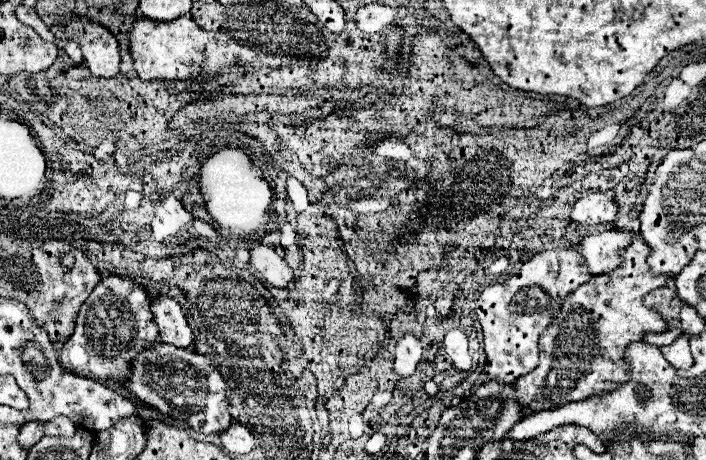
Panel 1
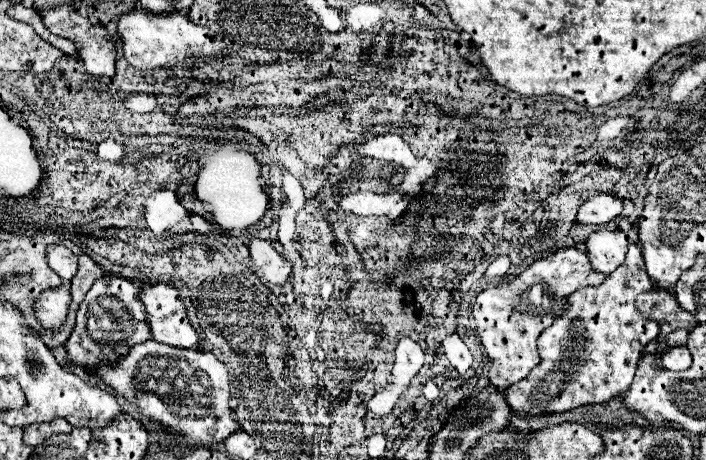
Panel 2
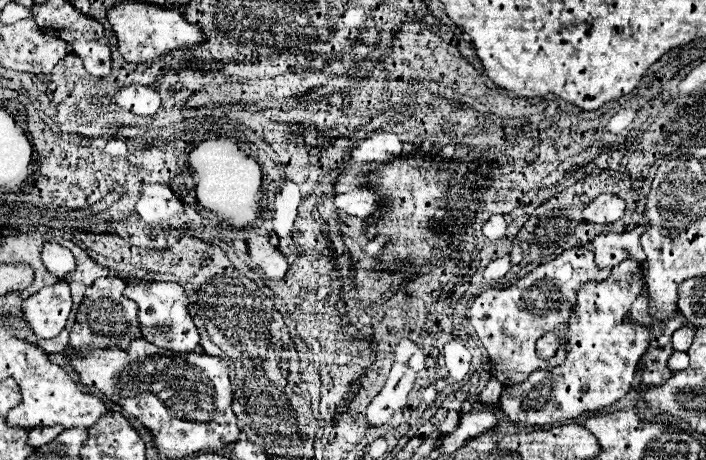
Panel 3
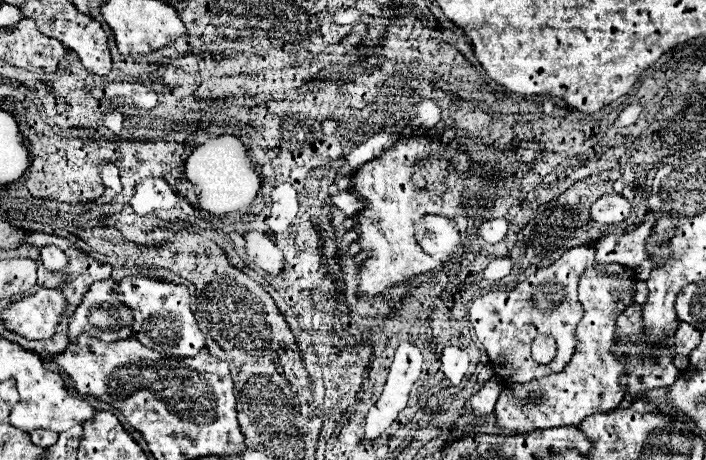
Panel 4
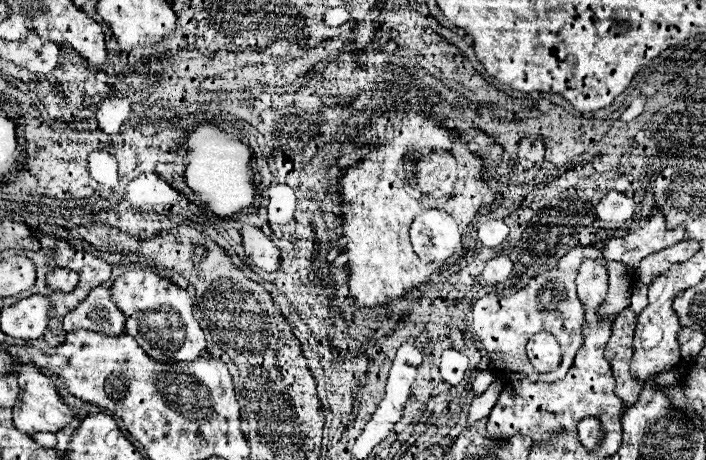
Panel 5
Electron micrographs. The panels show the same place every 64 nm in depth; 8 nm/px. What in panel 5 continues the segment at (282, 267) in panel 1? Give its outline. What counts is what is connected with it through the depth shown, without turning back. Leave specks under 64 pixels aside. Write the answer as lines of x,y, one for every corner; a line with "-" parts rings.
244,226
240,234
242,234
244,248
246,248
246,256
254,266
266,272
278,270
280,250
274,246
274,242
266,234
262,234
262,230
254,226

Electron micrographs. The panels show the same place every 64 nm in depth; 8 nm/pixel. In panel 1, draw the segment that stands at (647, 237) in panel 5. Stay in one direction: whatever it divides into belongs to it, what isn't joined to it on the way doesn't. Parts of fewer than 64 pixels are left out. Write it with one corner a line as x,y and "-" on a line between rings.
608,230
602,234
590,234
580,240
578,250
592,274
608,272
620,264
618,250
628,246
628,232

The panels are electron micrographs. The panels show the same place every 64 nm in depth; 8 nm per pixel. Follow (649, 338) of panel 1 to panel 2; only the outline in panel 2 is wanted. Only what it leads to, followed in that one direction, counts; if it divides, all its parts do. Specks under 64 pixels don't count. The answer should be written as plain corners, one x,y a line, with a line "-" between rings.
678,328
678,330
674,330
674,332
668,334
666,346
682,346
682,344
686,344
686,340
688,340
688,330

